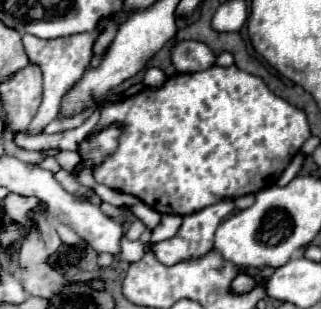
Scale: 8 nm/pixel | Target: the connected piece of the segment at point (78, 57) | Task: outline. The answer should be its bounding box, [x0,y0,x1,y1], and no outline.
[22,30,100,136]

